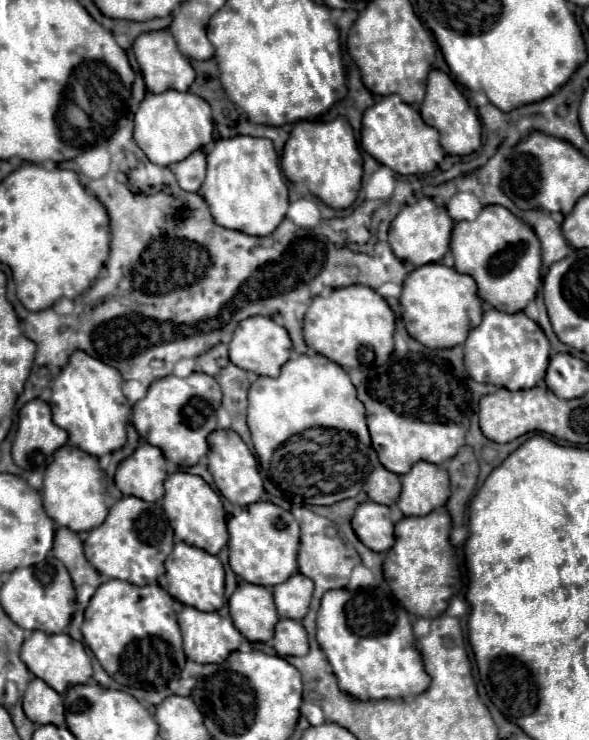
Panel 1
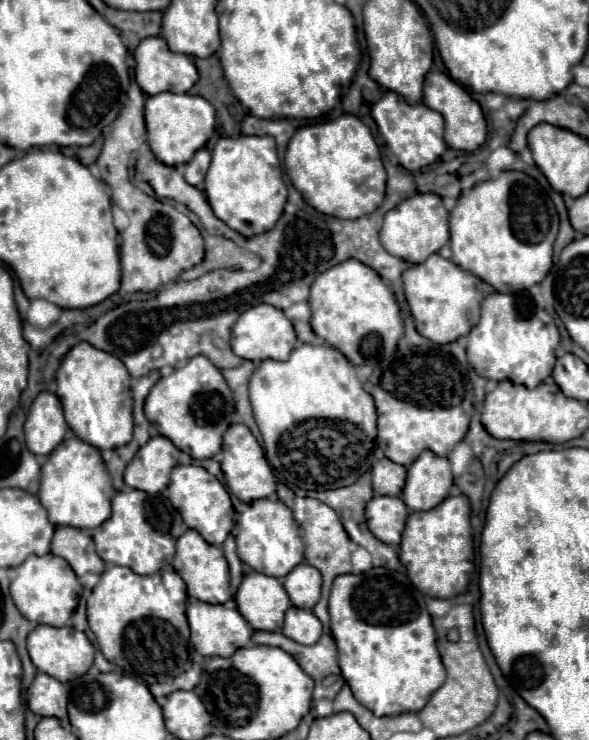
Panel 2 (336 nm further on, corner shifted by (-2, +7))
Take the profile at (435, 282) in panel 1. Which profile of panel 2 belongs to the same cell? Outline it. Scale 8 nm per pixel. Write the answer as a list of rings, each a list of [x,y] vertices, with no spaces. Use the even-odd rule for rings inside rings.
[[[433,253],[425,263],[413,265],[403,273],[405,297],[415,319],[417,331],[433,343],[445,345],[467,335],[479,321],[479,305],[483,301],[483,281],[459,269],[451,259]]]

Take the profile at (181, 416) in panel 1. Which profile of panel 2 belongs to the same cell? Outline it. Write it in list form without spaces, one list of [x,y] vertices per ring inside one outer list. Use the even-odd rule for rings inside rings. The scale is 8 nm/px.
[[[203,355],[193,357],[175,373],[161,377],[147,397],[147,419],[157,431],[171,439],[181,451],[187,451],[197,461],[209,459],[221,451],[221,437],[233,423],[233,397],[219,369]]]

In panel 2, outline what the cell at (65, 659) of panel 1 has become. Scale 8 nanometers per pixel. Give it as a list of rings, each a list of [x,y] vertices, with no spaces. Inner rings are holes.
[[[37,625],[29,633],[27,651],[29,651],[33,665],[39,671],[45,671],[47,675],[51,675],[63,683],[85,675],[89,671],[89,667],[93,665],[93,653],[95,653],[95,649],[85,633],[81,633],[73,627],[51,627],[51,625]]]

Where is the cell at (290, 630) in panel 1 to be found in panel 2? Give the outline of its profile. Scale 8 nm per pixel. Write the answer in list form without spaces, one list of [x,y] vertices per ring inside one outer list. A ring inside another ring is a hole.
[[[291,607],[285,617],[283,635],[297,641],[297,643],[313,645],[321,637],[321,621],[313,615],[311,609]]]

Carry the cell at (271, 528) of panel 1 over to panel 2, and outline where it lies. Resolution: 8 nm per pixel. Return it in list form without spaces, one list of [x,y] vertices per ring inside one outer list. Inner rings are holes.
[[[277,499],[253,501],[249,509],[239,515],[237,529],[239,533],[235,541],[239,559],[259,573],[267,573],[271,577],[285,577],[295,565],[303,561],[303,541],[299,535],[299,525],[293,519],[291,509]]]

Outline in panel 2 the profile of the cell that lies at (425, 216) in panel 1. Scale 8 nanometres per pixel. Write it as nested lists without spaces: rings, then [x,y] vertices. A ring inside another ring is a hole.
[[[417,193],[401,201],[395,209],[385,215],[383,227],[379,231],[381,245],[395,257],[405,259],[407,263],[423,263],[429,255],[437,253],[449,241],[449,225],[447,225],[447,209],[441,203],[441,197],[435,193]]]

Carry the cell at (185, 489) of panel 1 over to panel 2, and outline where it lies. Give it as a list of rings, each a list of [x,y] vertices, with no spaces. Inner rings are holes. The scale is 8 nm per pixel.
[[[177,465],[171,473],[171,483],[164,490],[164,496],[171,501],[171,505],[175,505],[175,509],[179,509],[187,527],[199,531],[199,535],[207,543],[217,547],[223,545],[223,541],[231,533],[235,511],[233,511],[229,493],[219,483],[217,477],[213,477],[203,467],[197,467],[197,465]]]

